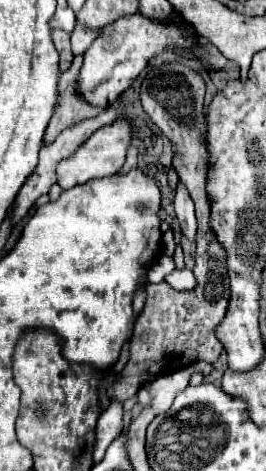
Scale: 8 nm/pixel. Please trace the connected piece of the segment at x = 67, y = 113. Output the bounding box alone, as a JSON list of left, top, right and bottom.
[43,56,101,144]

